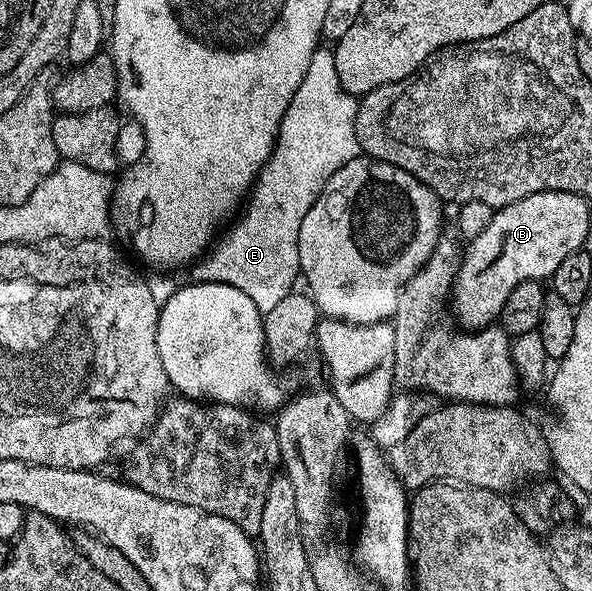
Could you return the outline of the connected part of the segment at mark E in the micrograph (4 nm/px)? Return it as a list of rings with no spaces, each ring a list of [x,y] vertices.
[[[326,47],[316,49],[313,59],[309,59],[309,67],[305,69],[305,79],[301,79],[301,87],[297,87],[297,95],[293,95],[281,119],[281,127],[271,157],[264,163],[238,214],[239,222],[214,242],[213,248],[206,256],[190,266],[191,273],[195,276],[192,278],[196,282],[216,281],[222,285],[237,287],[237,291],[243,291],[245,295],[249,295],[249,299],[253,299],[253,303],[262,314],[273,311],[273,307],[277,307],[277,303],[281,303],[285,295],[293,292],[296,288],[295,277],[297,281],[300,276],[301,219],[309,215],[309,207],[313,207],[327,180],[342,165],[360,156],[359,140],[355,134],[355,116],[358,110],[357,98],[352,93],[345,92],[337,79],[334,52]]]

